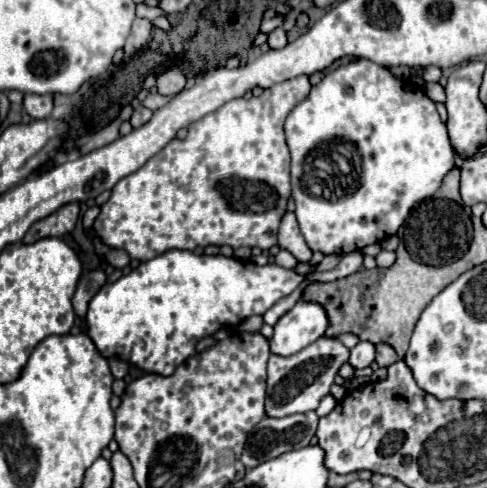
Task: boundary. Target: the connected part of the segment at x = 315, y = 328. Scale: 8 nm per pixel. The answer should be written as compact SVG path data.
M296 302L296 306L276 322L270 350L278 356L292 356L324 336L326 326L328 318L320 304Z

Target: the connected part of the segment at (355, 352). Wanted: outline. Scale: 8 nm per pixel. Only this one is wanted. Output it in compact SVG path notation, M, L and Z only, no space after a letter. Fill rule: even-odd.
M358 342L350 350L350 366L352 368L366 368L374 362L374 344L372 342Z

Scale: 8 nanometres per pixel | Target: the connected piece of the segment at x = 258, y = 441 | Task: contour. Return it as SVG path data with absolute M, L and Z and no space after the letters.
M316 412L292 414L286 418L262 418L250 432L246 448L242 452L242 464L254 468L284 452L298 450L310 444L318 428Z

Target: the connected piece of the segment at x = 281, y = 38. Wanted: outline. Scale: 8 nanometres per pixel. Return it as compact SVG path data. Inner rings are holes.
M278 26L276 30L270 32L270 36L268 36L268 44L270 44L270 48L274 48L274 50L284 48L284 46L288 44L288 40L286 40L286 32Z

